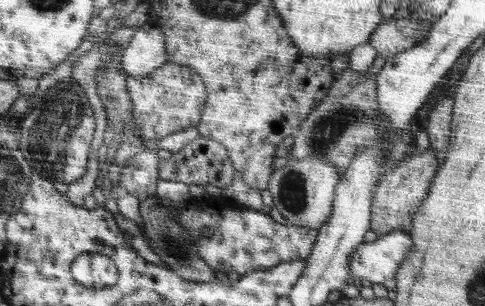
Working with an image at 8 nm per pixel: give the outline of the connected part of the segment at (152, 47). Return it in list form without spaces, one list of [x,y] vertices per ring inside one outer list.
[[[147,23],[136,30],[123,56],[124,68],[129,75],[148,77],[169,60],[165,31]]]

